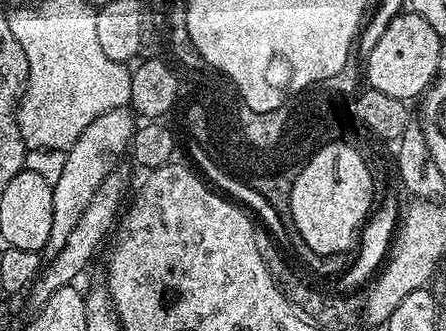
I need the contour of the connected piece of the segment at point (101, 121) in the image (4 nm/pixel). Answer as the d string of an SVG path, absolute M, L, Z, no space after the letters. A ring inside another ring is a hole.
M124 106L112 108L112 112L104 112L104 116L96 116L96 120L92 120L92 124L80 132L80 140L76 140L76 144L72 144L66 151L64 172L52 186L52 236L48 236L44 251L47 259L54 258L60 248L64 248L80 216L84 216L87 211L92 196L96 196L96 188L104 184L104 180L121 163L118 161L127 157L135 129L136 115L132 109Z

